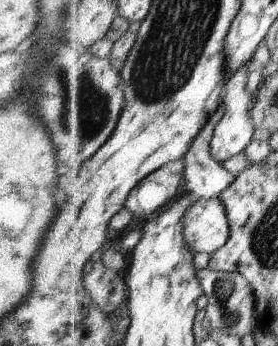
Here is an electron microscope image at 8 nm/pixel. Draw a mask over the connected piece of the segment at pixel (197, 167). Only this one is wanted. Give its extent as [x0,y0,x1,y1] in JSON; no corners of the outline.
[184,102,238,199]

